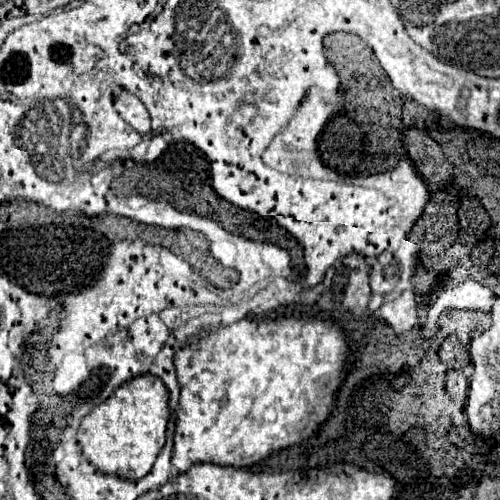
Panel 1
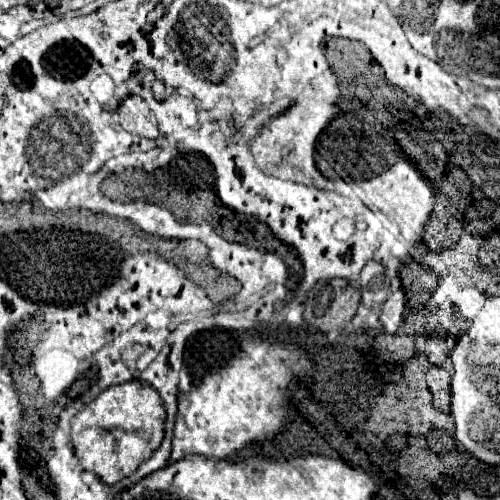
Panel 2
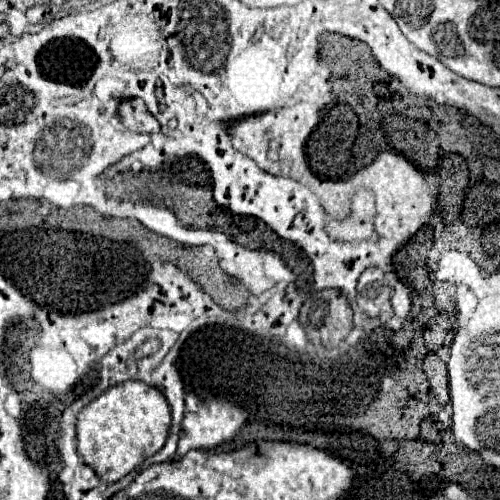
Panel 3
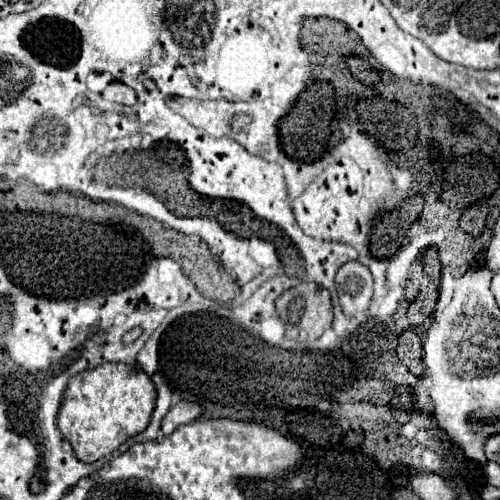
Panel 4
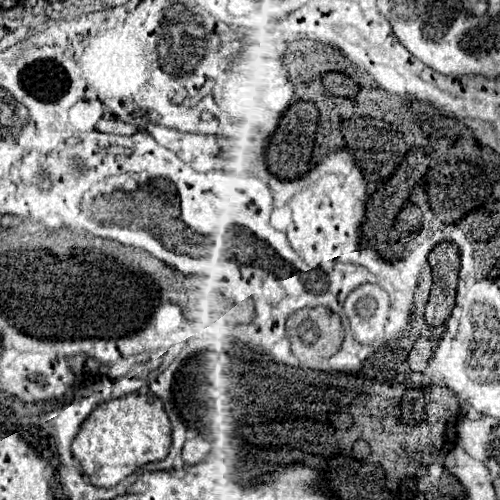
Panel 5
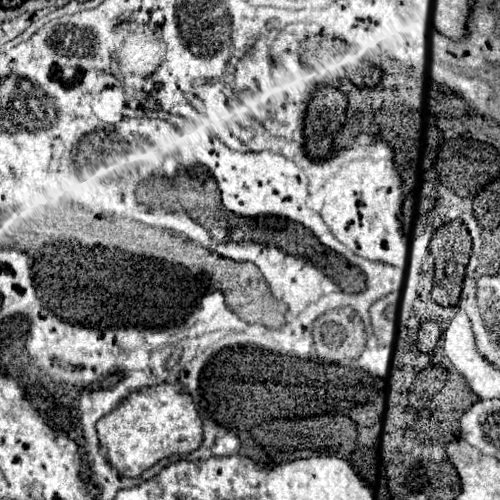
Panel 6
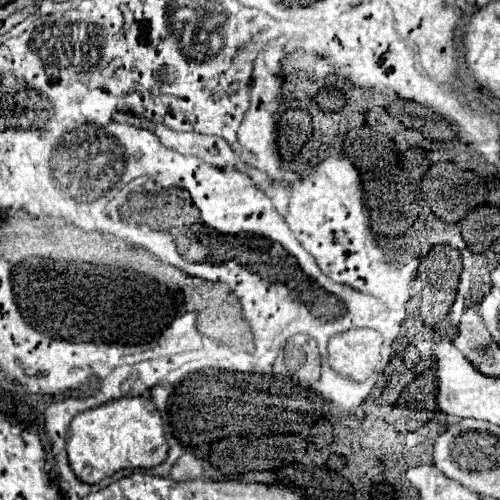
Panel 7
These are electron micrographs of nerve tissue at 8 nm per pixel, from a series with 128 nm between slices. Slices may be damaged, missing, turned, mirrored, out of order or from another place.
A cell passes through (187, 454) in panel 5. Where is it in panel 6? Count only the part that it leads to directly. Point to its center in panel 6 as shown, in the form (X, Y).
(227, 445)

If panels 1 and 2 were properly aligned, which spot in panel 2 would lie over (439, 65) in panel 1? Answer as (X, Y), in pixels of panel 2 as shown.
(446, 75)

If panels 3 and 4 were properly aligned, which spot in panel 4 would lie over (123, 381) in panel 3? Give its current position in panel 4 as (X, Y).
(100, 362)

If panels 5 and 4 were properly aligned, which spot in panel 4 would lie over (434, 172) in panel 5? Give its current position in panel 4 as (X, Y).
(441, 150)

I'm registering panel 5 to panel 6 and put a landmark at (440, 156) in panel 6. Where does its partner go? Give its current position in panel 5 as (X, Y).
(425, 172)

